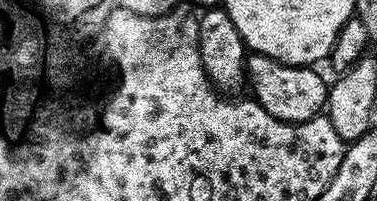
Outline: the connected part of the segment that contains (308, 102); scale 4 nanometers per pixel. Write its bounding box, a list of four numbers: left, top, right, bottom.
[246,55,329,121]

